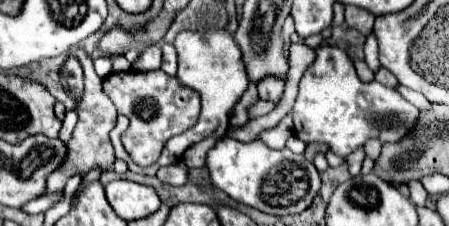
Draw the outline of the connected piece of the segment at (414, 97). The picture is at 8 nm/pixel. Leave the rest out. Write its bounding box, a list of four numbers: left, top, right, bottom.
[397,85,430,109]

